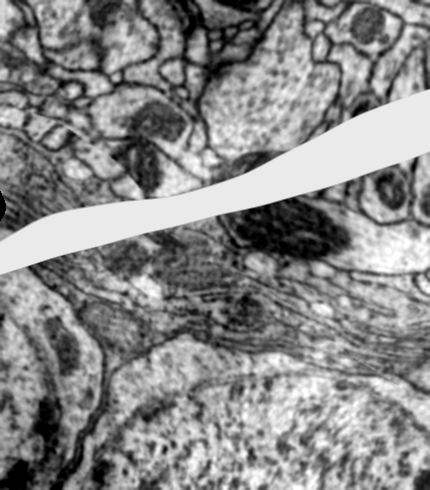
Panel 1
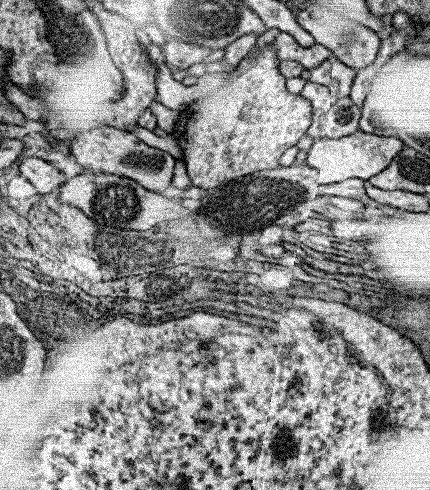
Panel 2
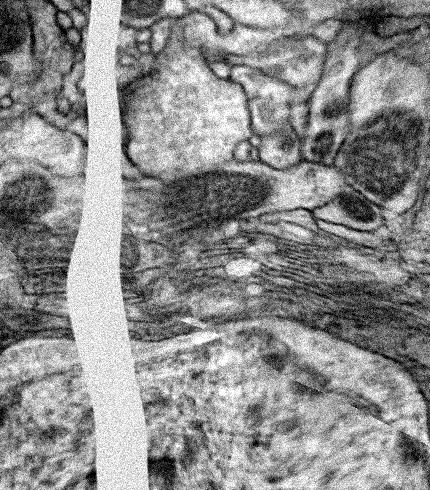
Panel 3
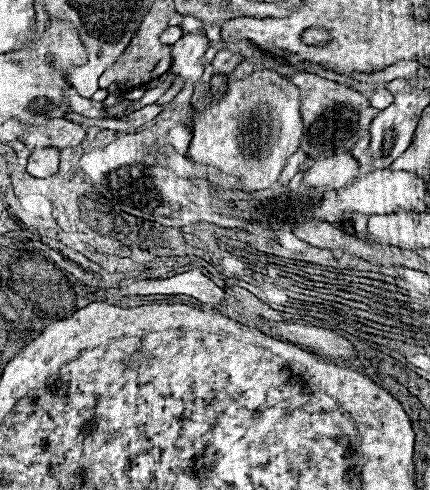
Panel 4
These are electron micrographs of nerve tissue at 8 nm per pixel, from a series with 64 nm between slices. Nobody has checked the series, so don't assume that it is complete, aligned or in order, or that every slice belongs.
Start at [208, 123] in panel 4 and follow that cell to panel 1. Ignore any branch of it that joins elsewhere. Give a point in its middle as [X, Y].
[273, 101]

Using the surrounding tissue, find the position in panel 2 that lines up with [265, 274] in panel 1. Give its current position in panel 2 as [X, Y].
[225, 262]

